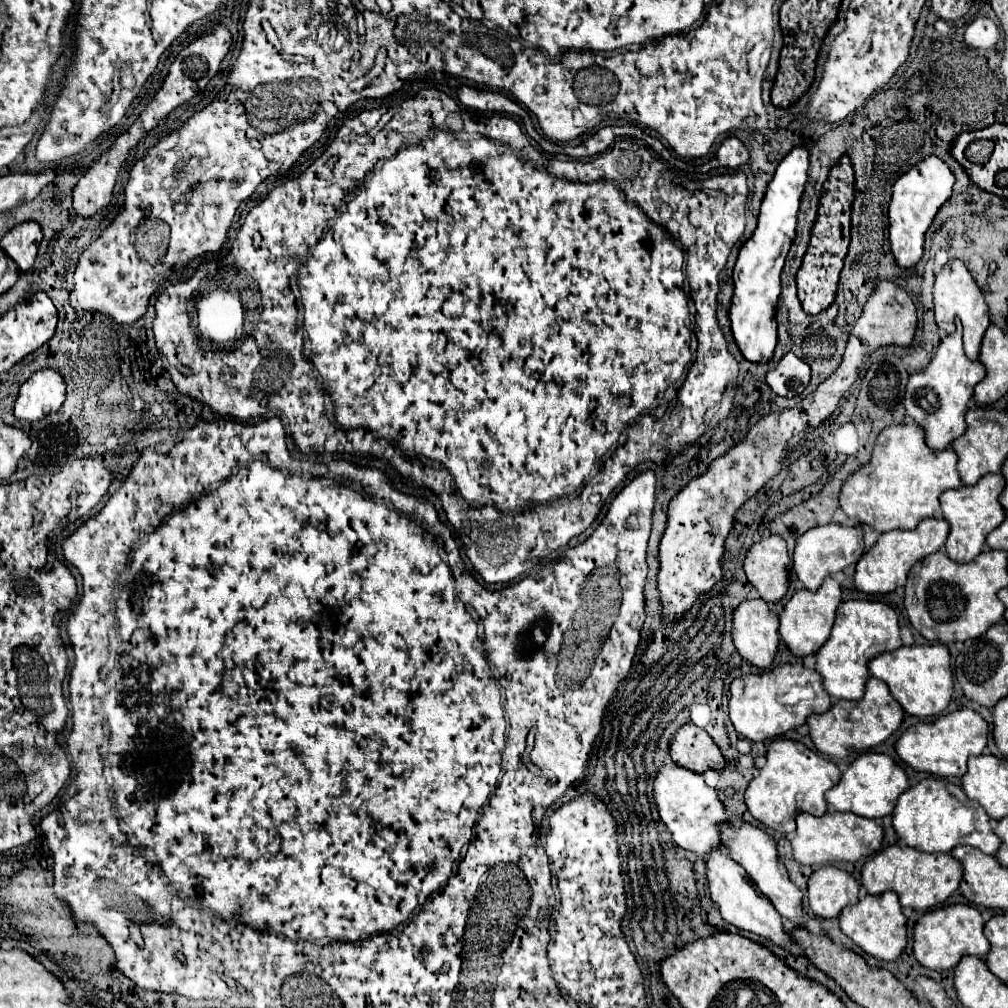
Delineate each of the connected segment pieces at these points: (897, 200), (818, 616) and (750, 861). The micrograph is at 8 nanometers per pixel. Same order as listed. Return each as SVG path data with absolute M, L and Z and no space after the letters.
M930 155L926 161L918 163L896 181L894 193L888 205L888 221L890 221L888 231L890 231L890 249L900 267L912 269L922 259L924 235L932 225L938 209L952 195L952 185L954 185L954 173L936 155Z
M826 577L816 593L808 589L800 589L790 597L784 611L780 613L780 637L796 657L814 655L826 643L834 625L834 613L840 605L840 599L842 599L840 585L832 577Z
M722 823L720 829L722 829L722 837L724 837L724 845L726 845L728 855L746 869L748 877L754 881L754 885L760 889L760 893L764 893L772 901L772 905L786 919L788 925L804 927L804 911L802 911L802 899L804 899L804 895L790 881L784 863L780 863L776 841L768 833L764 833L758 827L748 825L748 823L744 823L740 829L736 829L734 825Z

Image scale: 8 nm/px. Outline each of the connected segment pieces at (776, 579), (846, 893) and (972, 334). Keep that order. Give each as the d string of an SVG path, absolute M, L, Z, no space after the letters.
M772 535L750 547L744 571L764 601L778 603L788 593L788 565L786 541Z
M820 867L808 881L810 909L818 917L838 917L846 905L858 901L860 883L838 867Z
M958 259L948 261L942 267L942 271L936 275L936 283L934 283L934 313L936 313L938 327L944 329L946 333L954 333L956 331L954 319L960 317L962 327L964 327L964 351L966 351L968 359L978 359L984 331L990 325L988 305L986 305L986 301L982 297L982 291L978 287L978 283L974 281L974 277L966 269L966 265L962 261L958 261Z

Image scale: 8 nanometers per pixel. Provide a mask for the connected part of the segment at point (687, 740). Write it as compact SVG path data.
M686 723L678 729L670 743L670 757L676 765L694 773L704 773L706 769L722 769L726 765L712 737L694 723Z

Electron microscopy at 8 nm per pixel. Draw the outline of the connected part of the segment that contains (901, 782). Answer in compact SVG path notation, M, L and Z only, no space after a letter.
M862 753L856 757L856 761L848 767L848 771L842 775L838 785L834 785L830 791L826 791L826 801L836 811L850 811L866 819L880 819L894 811L894 805L908 789L906 785L906 771L890 757L882 753Z

